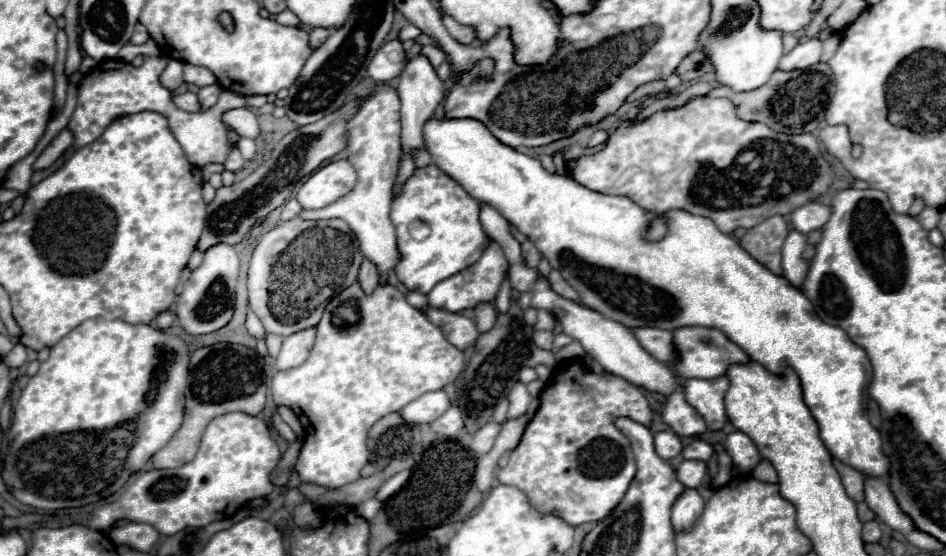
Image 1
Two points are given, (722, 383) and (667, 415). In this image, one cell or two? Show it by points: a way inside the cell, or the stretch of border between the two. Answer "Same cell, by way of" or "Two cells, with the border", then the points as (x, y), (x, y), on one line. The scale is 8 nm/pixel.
Two cells, with the border (682, 386), (686, 401), (700, 413), (710, 431)

